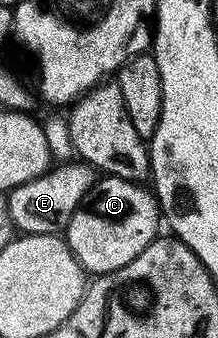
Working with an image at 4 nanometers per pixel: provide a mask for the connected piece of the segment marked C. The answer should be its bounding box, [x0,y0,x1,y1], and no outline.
[63,175,162,277]

